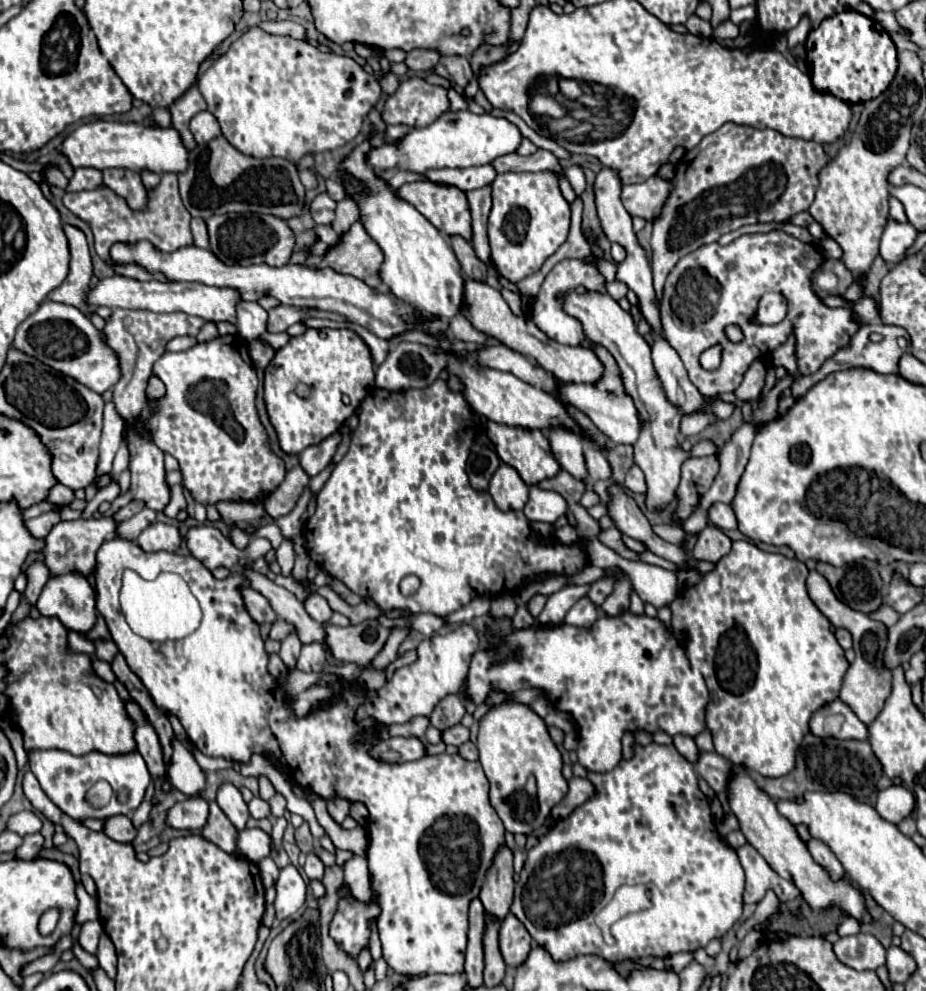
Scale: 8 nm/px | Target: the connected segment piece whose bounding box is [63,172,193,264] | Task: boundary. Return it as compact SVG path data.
M163 172L161 174L161 182L147 190L147 204L143 210L131 210L127 200L123 200L121 196L117 196L111 188L107 186L99 186L95 190L89 192L67 192L63 196L63 204L81 220L85 220L93 232L93 240L95 240L95 252L109 264L109 244L115 244L117 240L143 240L143 238L151 238L151 236L159 236L161 226L159 224L171 224L171 234L175 236L187 236L187 244L193 244L193 236L191 236L191 214L187 212L187 208L181 204L179 198L179 188L177 188L177 174L173 172Z

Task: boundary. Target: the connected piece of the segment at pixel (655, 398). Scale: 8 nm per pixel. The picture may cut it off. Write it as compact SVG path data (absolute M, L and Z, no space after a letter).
M577 286L575 290L569 290L563 296L563 310L581 322L583 332L591 342L599 342L605 348L609 348L609 352L617 360L623 374L625 390L633 398L641 418L641 432L639 432L639 440L633 446L633 460L643 470L647 480L647 508L657 510L669 504L669 500L675 500L675 490L681 480L679 470L683 460L689 457L713 455L717 446L711 440L699 442L693 446L691 452L685 452L679 446L677 434L679 434L679 422L683 418L683 412L677 412L677 408L673 408L673 404L669 404L669 400L665 398L663 384L651 362L651 346L637 332L633 316L627 310L623 310L617 304L617 300L613 300L605 292L595 292Z

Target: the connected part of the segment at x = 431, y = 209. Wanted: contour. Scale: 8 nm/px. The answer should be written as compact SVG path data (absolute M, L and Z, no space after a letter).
M413 182L403 184L399 196L411 202L441 234L459 234L465 240L471 240L469 204L459 188L433 182Z

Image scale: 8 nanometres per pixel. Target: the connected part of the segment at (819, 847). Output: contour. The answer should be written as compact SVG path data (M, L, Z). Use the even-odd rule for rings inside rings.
M811 840L809 844L809 852L813 856L813 860L827 870L827 874L831 876L831 880L839 882L845 878L845 870L841 866L841 862L837 860L837 856L833 856L833 852L829 852L829 848L825 848L825 844L817 844L817 840Z

